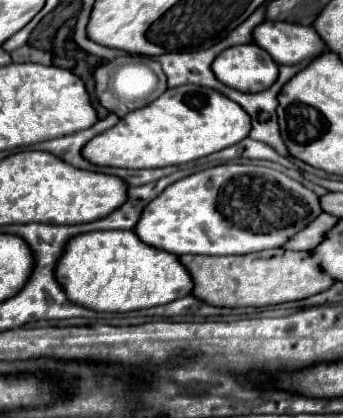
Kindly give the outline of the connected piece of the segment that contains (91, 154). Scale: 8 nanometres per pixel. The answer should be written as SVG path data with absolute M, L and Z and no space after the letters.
M180 85L166 89L150 105L128 113L112 129L96 135L82 147L86 161L102 167L156 169L182 165L222 151L250 133L248 113L214 89L200 85Z

